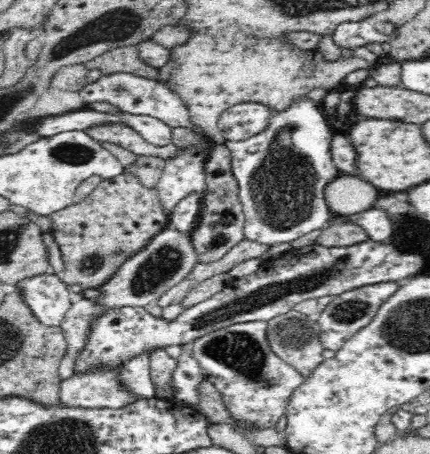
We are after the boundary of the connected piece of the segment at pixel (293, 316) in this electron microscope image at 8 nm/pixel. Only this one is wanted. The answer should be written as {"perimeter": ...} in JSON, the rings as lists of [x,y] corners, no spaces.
{"perimeter":[[[295,307],[287,314],[278,315],[268,322],[268,332],[267,337],[270,343],[270,348],[283,360],[285,363],[294,367],[301,375],[306,378],[308,375],[312,374],[312,371],[323,363],[323,351],[325,350],[321,340],[318,338],[318,333],[320,332],[320,327],[318,327],[318,316],[321,311],[317,313],[299,313]]]}

